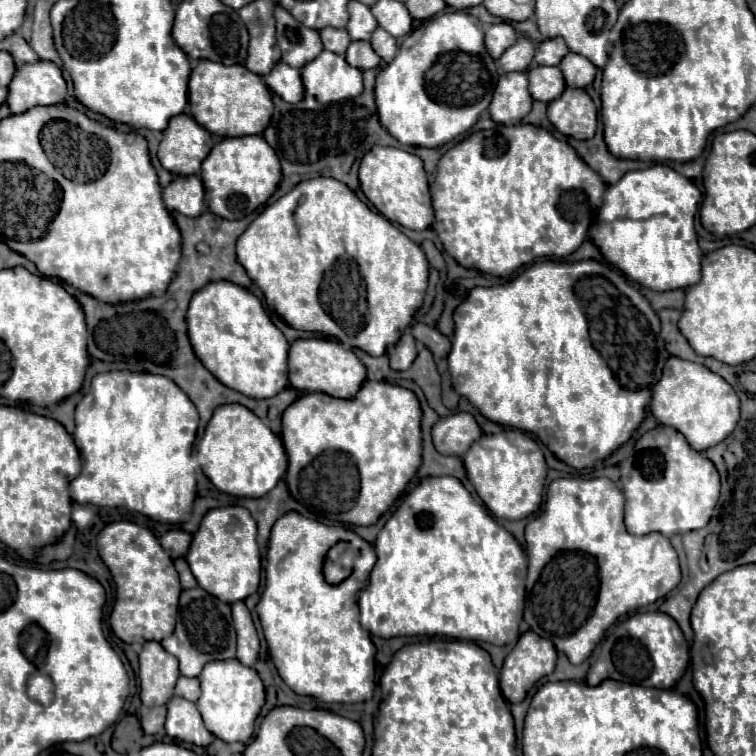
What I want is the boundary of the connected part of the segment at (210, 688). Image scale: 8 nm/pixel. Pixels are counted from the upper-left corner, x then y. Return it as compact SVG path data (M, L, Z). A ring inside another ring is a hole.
M217 660L203 668L201 698L197 708L203 716L207 730L223 742L247 742L255 732L255 720L265 704L265 688L253 668L239 664L239 660Z

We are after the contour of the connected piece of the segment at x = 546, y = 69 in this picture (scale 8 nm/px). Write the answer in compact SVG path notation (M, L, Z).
M535 66L527 72L529 76L529 92L533 100L551 102L561 96L565 90L565 80L559 68L555 66Z

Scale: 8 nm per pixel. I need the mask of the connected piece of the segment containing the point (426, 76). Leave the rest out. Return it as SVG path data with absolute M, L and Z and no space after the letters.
M467 12L425 20L411 32L399 54L377 74L375 104L383 128L407 146L439 148L467 132L491 104L497 68L483 44L483 24Z

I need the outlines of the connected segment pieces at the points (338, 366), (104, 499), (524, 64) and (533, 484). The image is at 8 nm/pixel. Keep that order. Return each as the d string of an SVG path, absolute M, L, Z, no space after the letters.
M307 338L295 340L289 348L289 384L299 392L325 392L335 398L355 398L365 382L365 366L361 360L337 340Z
M105 372L92 379L90 391L75 410L77 448L83 458L81 474L69 484L71 498L79 504L127 508L161 524L181 524L191 516L195 500L195 466L191 450L199 426L197 408L169 378L145 372Z
M517 40L509 50L503 52L499 64L505 72L527 72L533 64L533 44L529 40Z
M519 430L481 436L463 456L467 478L495 518L521 520L539 510L545 491L547 464L539 444Z

